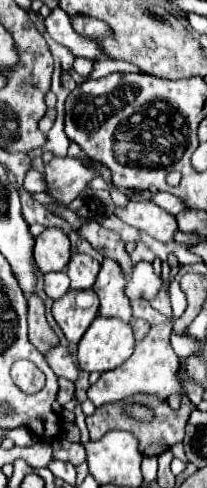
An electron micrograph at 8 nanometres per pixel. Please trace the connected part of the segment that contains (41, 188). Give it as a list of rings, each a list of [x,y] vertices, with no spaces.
[[[31,170],[31,174],[25,176],[25,188],[29,192],[47,192],[47,182],[37,170]]]

